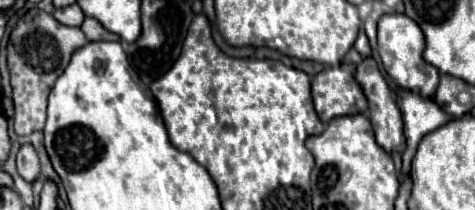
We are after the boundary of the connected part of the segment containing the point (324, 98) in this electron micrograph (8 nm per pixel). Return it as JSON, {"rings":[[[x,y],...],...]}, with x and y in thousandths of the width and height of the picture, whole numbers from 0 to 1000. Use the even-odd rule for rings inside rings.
{"rings":[[[735,295],[676,333],[655,381],[655,448],[680,581],[705,552],[773,533],[773,467],[760,400],[747,381],[747,305]]]}

